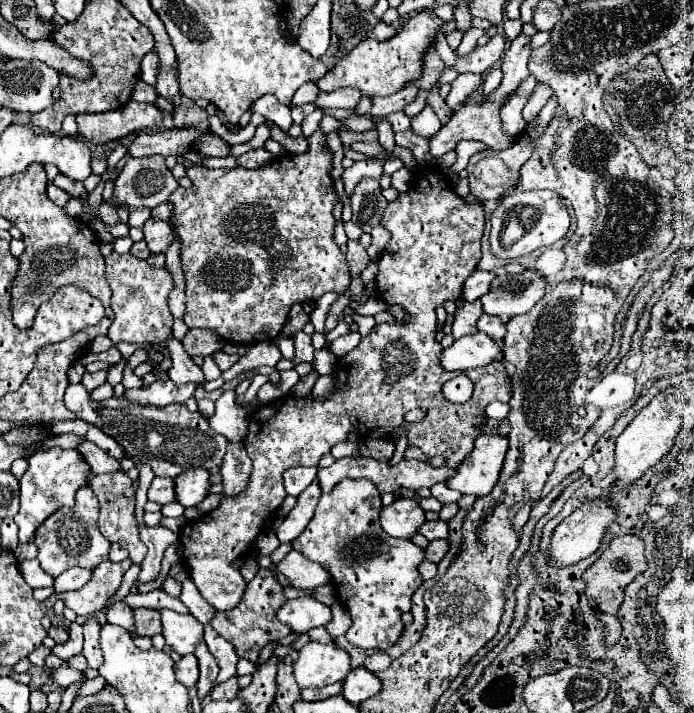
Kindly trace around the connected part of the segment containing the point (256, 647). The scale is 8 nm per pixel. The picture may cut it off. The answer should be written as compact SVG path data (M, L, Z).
M259 568L255 578L247 584L247 592L241 598L241 602L233 610L215 614L215 618L211 620L211 626L219 636L223 636L225 640L229 640L235 646L235 652L239 654L239 658L245 658L255 664L259 660L261 650L269 642L281 640L291 634L291 628L277 620L277 610L285 604L285 600L287 600L287 596L283 592L283 586L275 580L273 572L267 568Z

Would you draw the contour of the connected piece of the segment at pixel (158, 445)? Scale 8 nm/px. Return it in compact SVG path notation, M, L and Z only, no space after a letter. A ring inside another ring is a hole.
M71 384L65 392L65 406L77 418L113 436L131 458L151 464L155 476L177 478L185 470L197 466L211 470L221 464L221 458L229 446L229 440L223 434L217 434L209 426L207 418L203 418L199 412L189 412L185 404L169 404L165 408L159 408L117 396L97 402L91 398L89 390L85 390L83 384Z

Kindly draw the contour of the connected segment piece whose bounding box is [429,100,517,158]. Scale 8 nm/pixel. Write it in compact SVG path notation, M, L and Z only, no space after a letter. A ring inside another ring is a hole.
M485 100L485 102L469 102L465 104L463 108L459 108L451 120L431 138L429 146L431 146L431 156L433 158L441 158L445 156L447 152L451 152L457 142L461 140L477 140L477 142L483 142L487 148L491 150L507 150L515 144L515 138L517 136L511 136L503 130L503 124L501 124L501 108L505 106L505 102L491 102L491 100Z

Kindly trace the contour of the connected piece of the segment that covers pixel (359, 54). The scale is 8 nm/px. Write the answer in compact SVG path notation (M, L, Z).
M423 10L415 16L411 16L393 38L389 38L385 42L377 42L377 40L361 42L359 46L355 46L351 50L351 54L347 54L333 68L333 74L329 74L329 78L321 78L321 82L317 82L319 90L335 92L337 88L351 86L371 98L389 96L389 94L397 92L399 88L403 88L405 84L409 84L421 76L421 58L423 58L425 50L433 44L433 38L441 30L441 24L443 24L443 20L439 20L435 16L435 12Z

